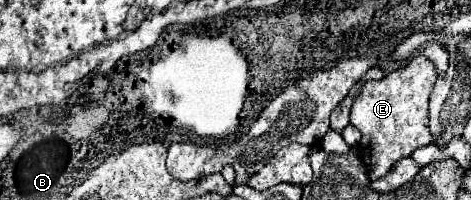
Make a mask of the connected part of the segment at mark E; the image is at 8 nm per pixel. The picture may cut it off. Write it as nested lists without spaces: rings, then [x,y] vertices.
[[[415,55],[405,67],[387,73],[381,81],[367,81],[363,85],[361,95],[351,107],[351,125],[363,133],[357,151],[371,181],[381,179],[393,163],[409,157],[415,149],[433,143],[427,107],[435,77],[435,65],[427,57]]]

